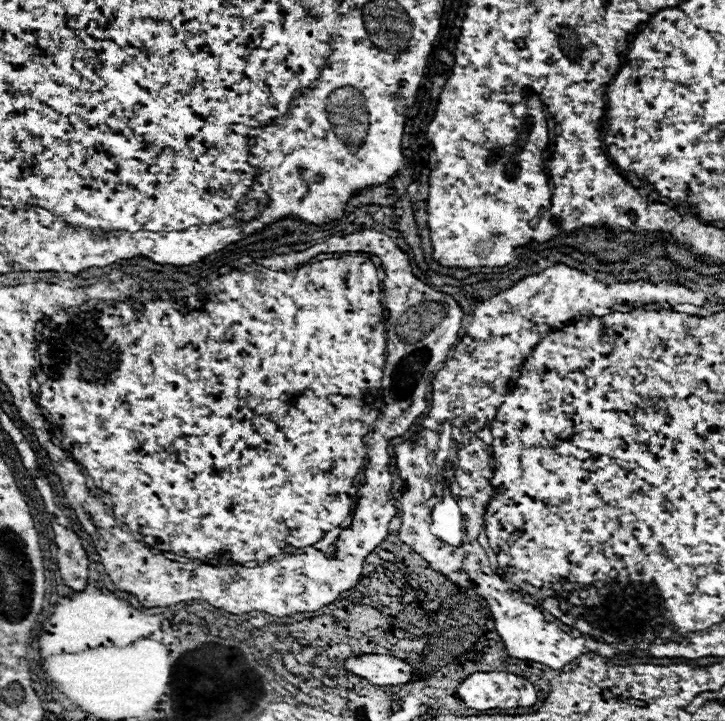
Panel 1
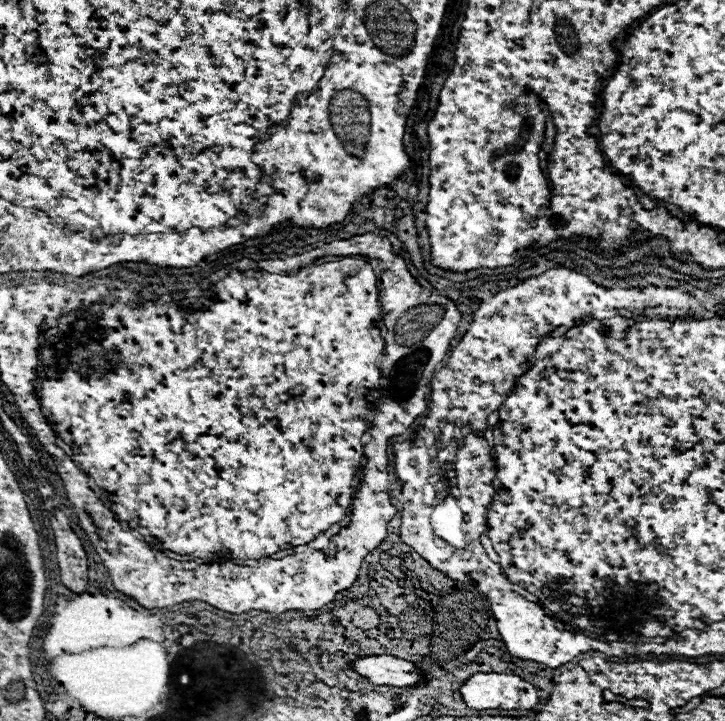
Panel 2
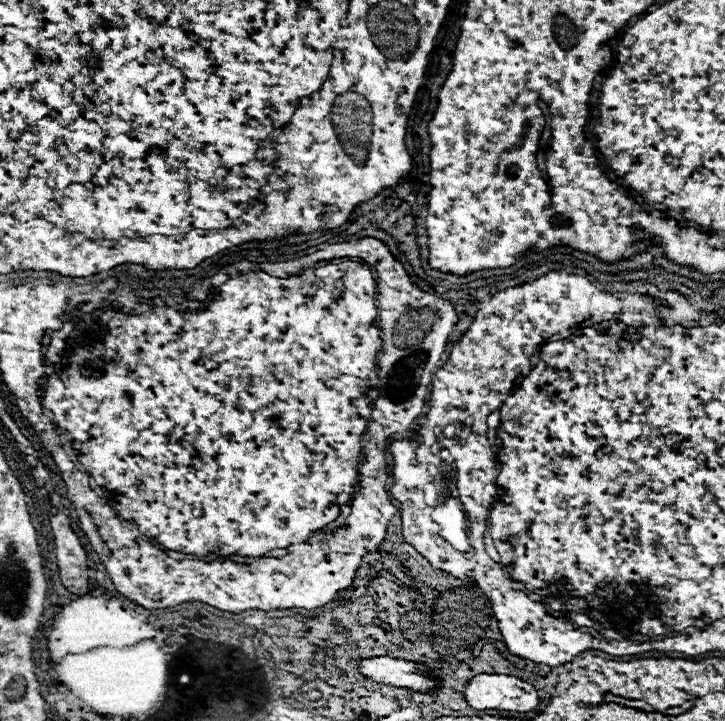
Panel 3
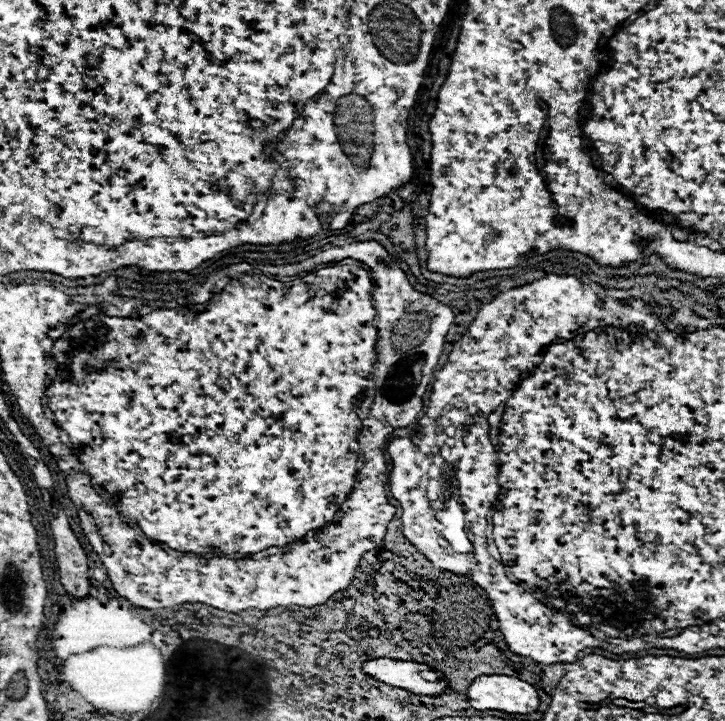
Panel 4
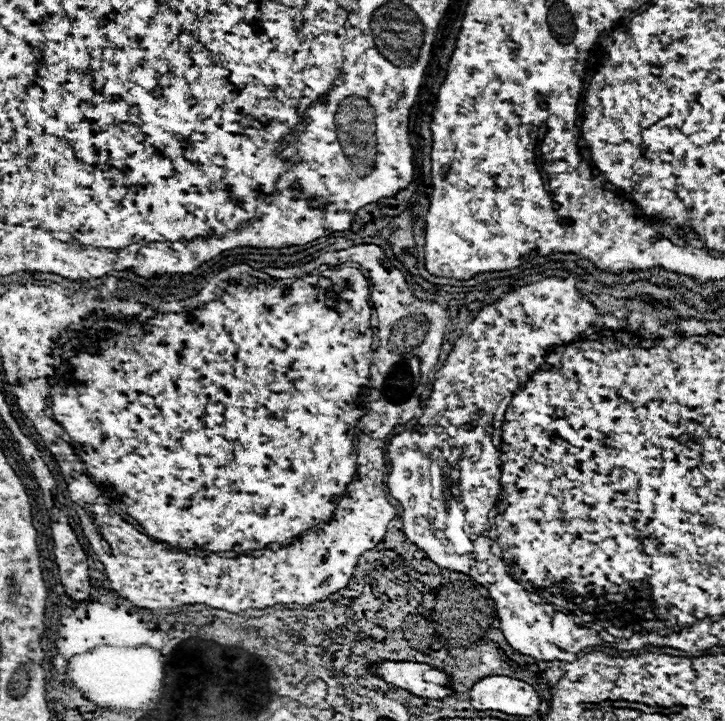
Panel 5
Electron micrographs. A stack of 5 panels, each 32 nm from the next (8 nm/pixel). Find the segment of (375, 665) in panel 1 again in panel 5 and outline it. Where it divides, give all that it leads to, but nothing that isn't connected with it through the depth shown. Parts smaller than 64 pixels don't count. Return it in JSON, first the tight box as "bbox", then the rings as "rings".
{"bbox":[378,662,454,700],"rings":[[[384,662],[378,666],[378,674],[414,696],[428,698],[428,700],[444,700],[446,696],[452,696],[454,690],[448,684],[434,684],[424,680],[424,672],[432,670],[428,664],[418,664],[418,662]]]}

